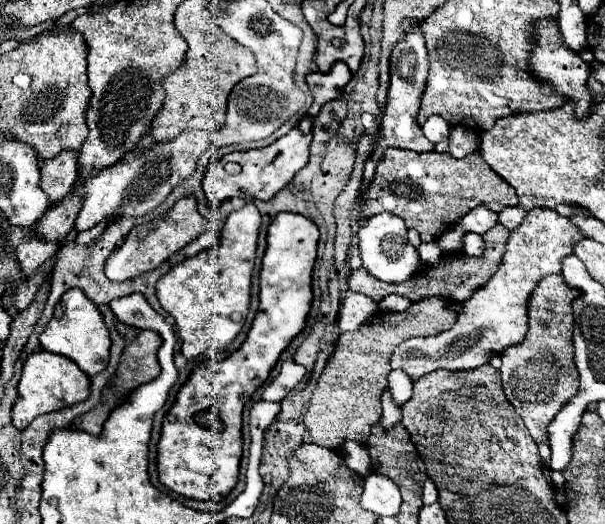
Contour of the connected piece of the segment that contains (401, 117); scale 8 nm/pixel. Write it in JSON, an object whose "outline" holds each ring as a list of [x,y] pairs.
{"outline":[[[403,21],[403,31],[405,39],[393,45],[391,59],[389,59],[389,89],[387,89],[387,103],[385,103],[385,115],[381,119],[381,129],[379,129],[379,141],[373,153],[373,161],[377,163],[387,147],[397,147],[397,149],[409,149],[417,153],[433,151],[435,145],[421,133],[421,127],[417,125],[415,117],[419,111],[421,95],[427,83],[427,71],[429,71],[429,59],[427,59],[427,49],[425,49],[425,39],[421,33],[419,21]]]}

